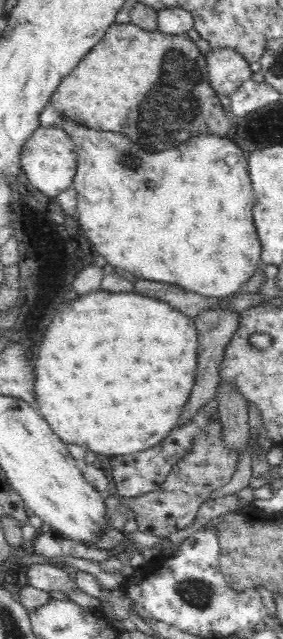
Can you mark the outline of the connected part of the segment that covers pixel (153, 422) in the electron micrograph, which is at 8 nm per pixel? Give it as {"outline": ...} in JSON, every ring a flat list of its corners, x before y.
{"outline":[[97,290,83,295,62,304,56,311,55,316,47,326,41,343,36,353,36,382,35,393,38,403,38,412,49,422,50,428,61,438,63,443,69,445,83,445,95,453,103,453,110,456,127,456,131,453,145,451,159,441,163,441,173,425,179,419,179,413,183,411,185,403,189,401,189,393,193,387,195,371,198,363,198,329,191,318,185,317,182,312,175,310,166,301,157,298,147,297,145,294,132,292,111,292]]}

